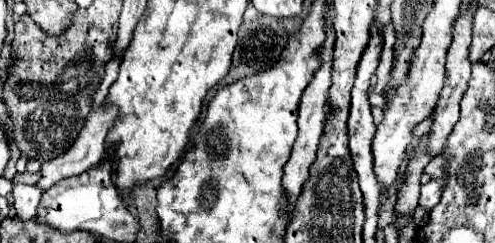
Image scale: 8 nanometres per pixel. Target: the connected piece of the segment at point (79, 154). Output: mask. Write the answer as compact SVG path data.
M117 109L93 111L91 117L87 117L87 125L83 133L79 133L79 141L75 141L75 145L63 157L55 157L41 165L41 179L37 187L41 191L47 191L57 181L73 175L81 175L93 165L97 165L105 157L103 141L109 127L113 125L115 113Z

